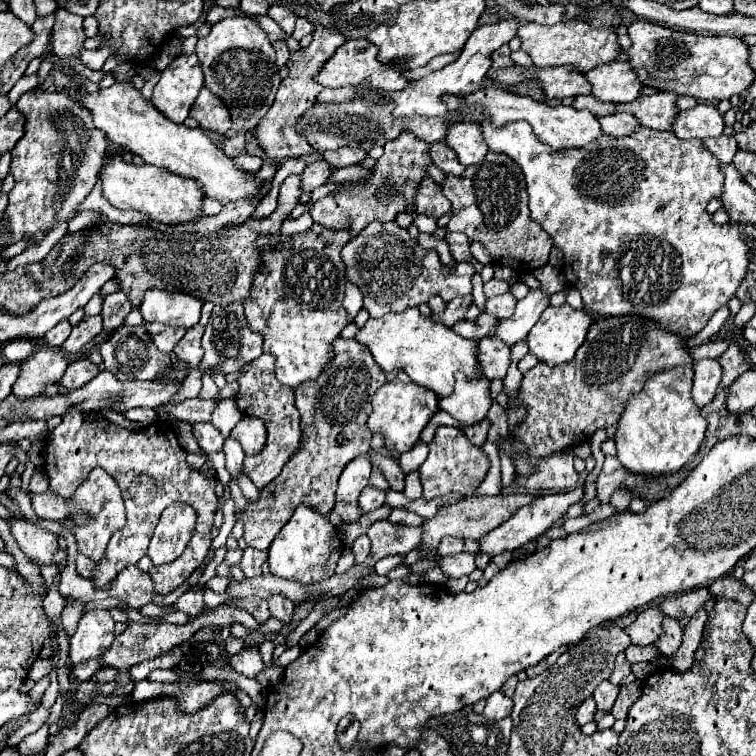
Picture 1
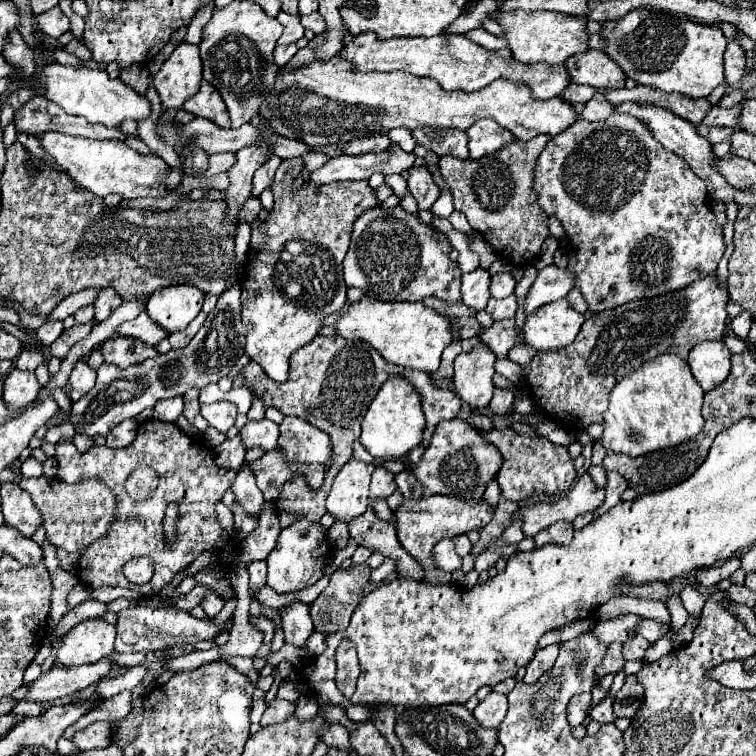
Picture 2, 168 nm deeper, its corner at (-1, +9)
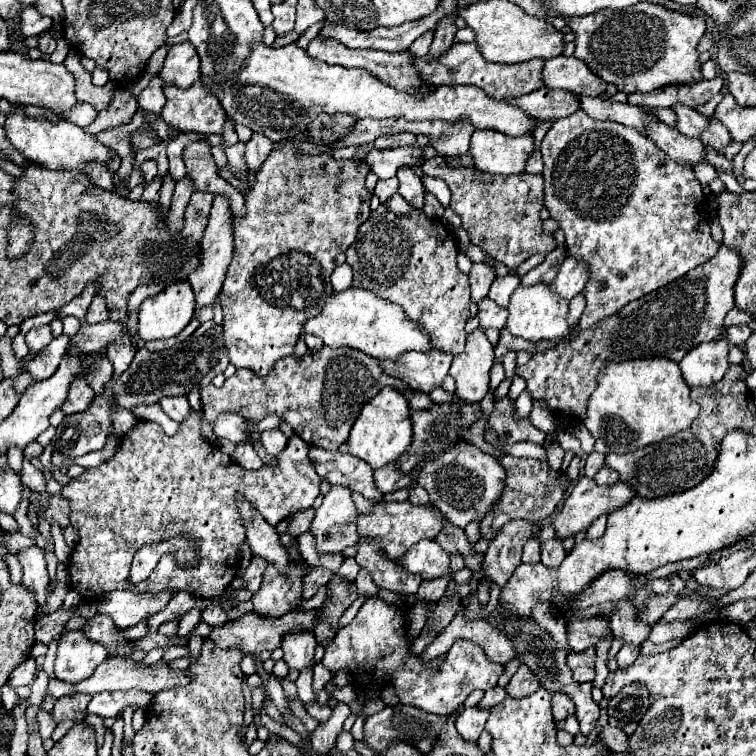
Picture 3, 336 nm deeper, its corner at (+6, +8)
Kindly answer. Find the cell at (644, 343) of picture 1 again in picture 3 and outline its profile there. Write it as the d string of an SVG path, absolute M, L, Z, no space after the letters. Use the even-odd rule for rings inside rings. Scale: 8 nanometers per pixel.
M722 244L718 248L716 256L712 260L708 260L706 264L696 266L686 276L678 278L676 282L670 282L668 286L658 288L656 292L630 302L614 316L604 318L590 330L580 330L574 338L560 342L556 348L532 354L528 364L516 366L516 374L526 380L526 384L528 384L526 390L532 394L534 400L544 400L550 406L550 410L554 410L558 414L566 414L576 420L584 420L586 400L594 392L596 376L600 374L602 366L608 360L618 362L618 360L662 356L662 358L680 362L684 358L684 354L690 352L692 348L696 348L698 344L720 338L724 334L724 316L734 308L734 284L736 284L736 276L740 276L742 264L744 264L744 260L740 260L740 252L736 252L734 248L726 248Z

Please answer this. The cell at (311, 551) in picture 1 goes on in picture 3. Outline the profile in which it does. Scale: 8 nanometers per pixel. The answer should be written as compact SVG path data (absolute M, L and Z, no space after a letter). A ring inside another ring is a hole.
M294 560L290 562L288 570L288 576L280 576L274 566L268 566L262 588L252 596L256 614L264 618L280 618L300 606L302 578L306 572Z

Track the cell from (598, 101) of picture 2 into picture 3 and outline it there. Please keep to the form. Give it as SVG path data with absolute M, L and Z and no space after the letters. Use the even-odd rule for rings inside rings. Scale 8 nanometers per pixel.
M538 88L536 92L510 98L508 104L522 108L524 112L532 114L538 120L558 120L566 118L572 112L578 110L578 96L564 90L550 90L550 88Z

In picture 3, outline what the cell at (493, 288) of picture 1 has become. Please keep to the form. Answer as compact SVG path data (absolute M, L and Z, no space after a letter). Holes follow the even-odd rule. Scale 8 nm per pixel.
M508 274L504 278L496 278L490 286L490 292L488 292L488 298L494 300L500 308L506 308L508 306L508 300L510 300L510 294L518 288L520 284L520 276L518 274Z

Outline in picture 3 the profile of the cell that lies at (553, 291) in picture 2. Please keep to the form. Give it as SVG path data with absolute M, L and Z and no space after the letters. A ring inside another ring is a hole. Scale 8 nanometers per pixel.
M568 256L562 262L562 266L558 270L558 276L550 286L562 298L572 300L576 294L580 294L584 290L584 284L588 282L588 276L590 276L588 264L576 260L574 256Z

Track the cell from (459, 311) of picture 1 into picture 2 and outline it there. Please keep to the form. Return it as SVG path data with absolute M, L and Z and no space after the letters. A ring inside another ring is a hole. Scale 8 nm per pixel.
M475 269L473 273L463 275L463 287L461 287L461 301L471 307L473 311L481 311L487 305L489 299L489 273L485 269Z

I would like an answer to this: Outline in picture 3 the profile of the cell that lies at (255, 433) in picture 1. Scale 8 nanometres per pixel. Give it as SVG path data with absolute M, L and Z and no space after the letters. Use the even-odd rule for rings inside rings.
M268 430L268 432L262 432L260 442L270 456L278 456L286 448L288 438L280 430Z

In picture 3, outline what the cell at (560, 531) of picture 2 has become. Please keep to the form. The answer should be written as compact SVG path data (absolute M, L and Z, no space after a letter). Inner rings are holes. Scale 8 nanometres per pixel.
M554 538L548 542L542 542L542 564L548 568L558 568L564 560L566 552L562 548L562 540Z

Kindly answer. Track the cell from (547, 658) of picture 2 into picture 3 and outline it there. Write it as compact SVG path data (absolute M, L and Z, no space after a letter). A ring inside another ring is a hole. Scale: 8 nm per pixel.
M520 666L506 686L506 694L512 698L526 698L536 690L538 690L538 680L526 666Z

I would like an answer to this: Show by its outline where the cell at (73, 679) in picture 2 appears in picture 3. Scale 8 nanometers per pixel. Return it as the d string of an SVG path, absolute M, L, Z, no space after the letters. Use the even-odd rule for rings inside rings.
M122 656L118 658L108 658L104 660L96 672L78 682L76 684L76 692L86 692L86 694L98 694L98 692L114 692L114 690L130 690L130 688L138 688L138 690L144 690L144 692L152 692L152 694L158 694L158 692L164 692L168 688L176 688L176 686L184 686L188 684L190 676L188 676L188 670L174 670L170 668L168 664L162 664L160 668L146 668L146 666L138 666L136 662L132 660L124 660Z

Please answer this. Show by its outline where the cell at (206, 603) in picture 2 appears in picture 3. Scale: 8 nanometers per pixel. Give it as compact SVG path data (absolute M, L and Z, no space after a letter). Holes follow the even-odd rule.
M212 604L212 606L208 606L208 608L204 610L202 620L204 620L206 624L210 624L212 628L216 628L216 626L220 626L220 624L228 622L228 616L226 616L224 608L220 608L220 606L214 606L214 604Z

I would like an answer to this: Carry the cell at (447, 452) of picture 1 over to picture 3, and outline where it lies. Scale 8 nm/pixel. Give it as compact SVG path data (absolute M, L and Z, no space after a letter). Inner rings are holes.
M464 442L424 462L418 474L418 484L430 494L430 502L446 516L446 520L464 530L466 524L474 520L480 522L492 510L492 504L496 504L504 490L504 476L506 472L494 456Z

